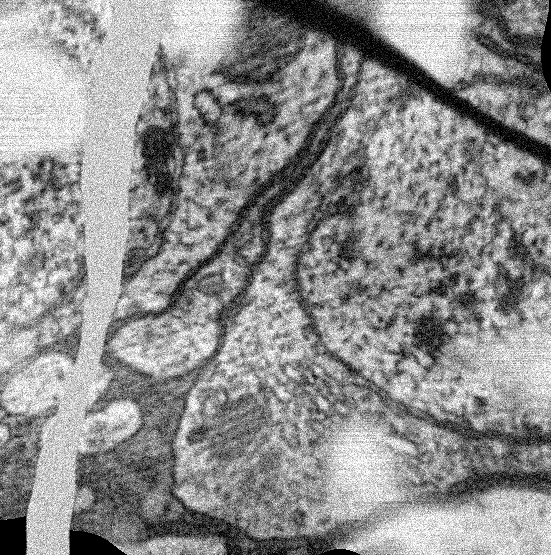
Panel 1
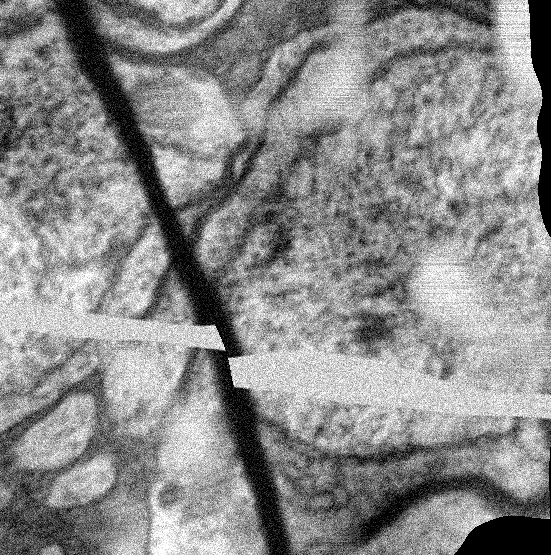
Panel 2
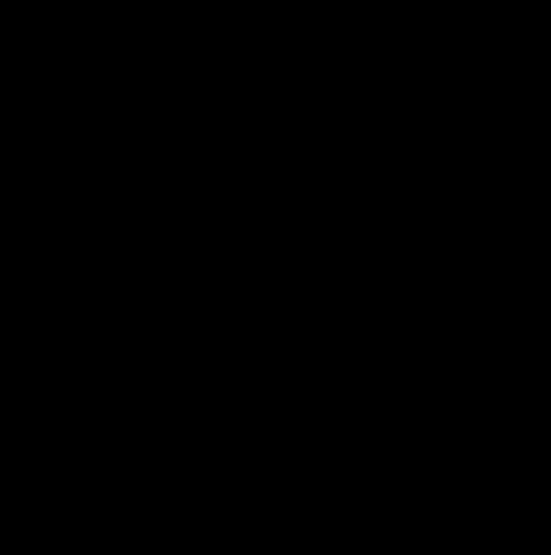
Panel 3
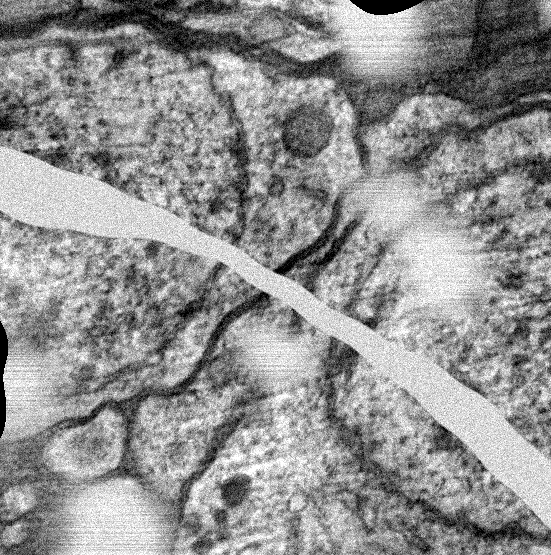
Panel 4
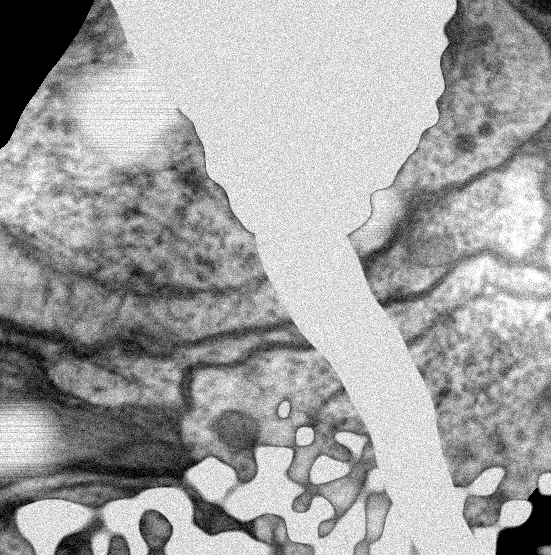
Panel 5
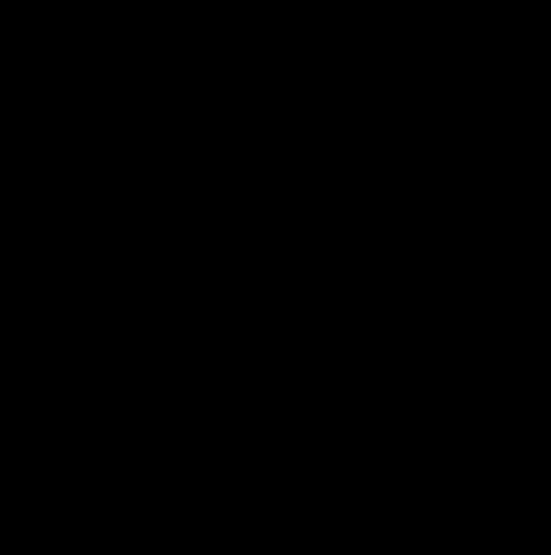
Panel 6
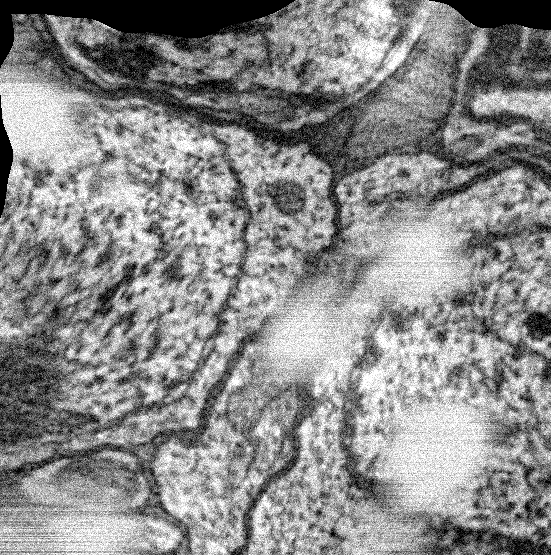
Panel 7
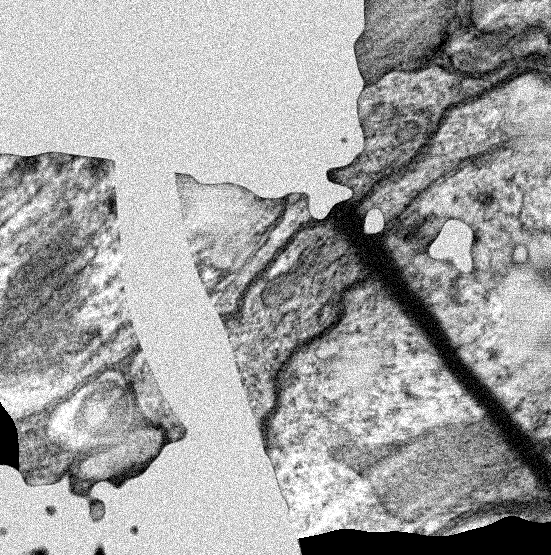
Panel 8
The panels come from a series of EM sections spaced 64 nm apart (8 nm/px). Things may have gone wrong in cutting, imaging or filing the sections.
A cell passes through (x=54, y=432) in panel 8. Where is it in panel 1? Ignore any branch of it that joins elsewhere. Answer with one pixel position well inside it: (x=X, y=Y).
(x=46, y=384)

